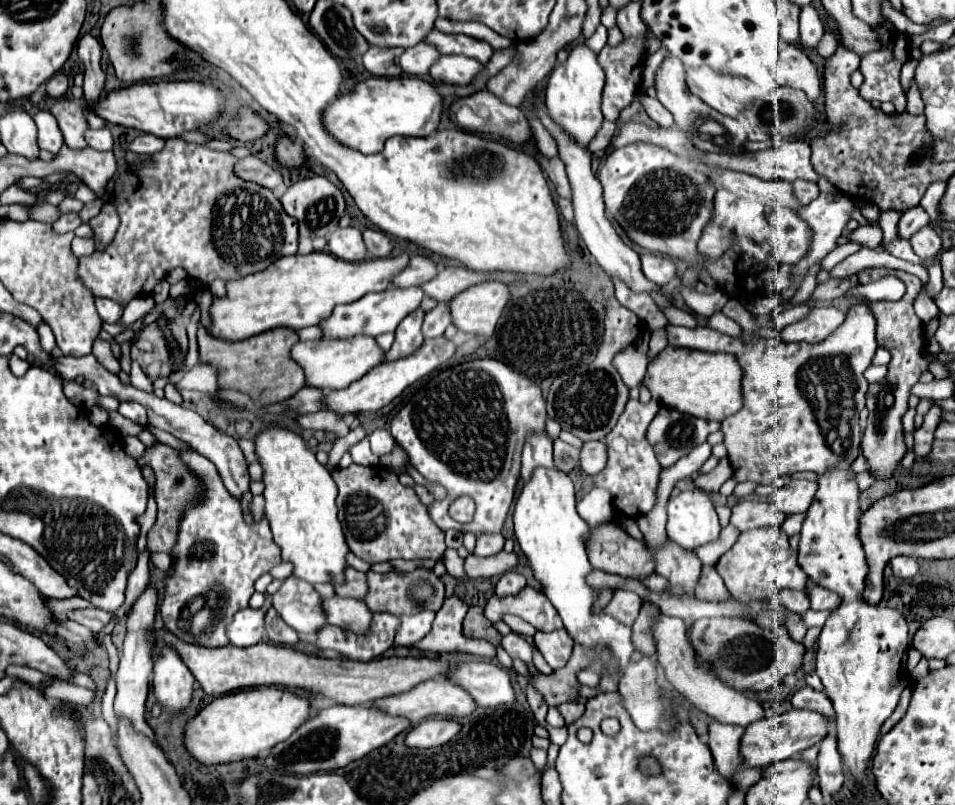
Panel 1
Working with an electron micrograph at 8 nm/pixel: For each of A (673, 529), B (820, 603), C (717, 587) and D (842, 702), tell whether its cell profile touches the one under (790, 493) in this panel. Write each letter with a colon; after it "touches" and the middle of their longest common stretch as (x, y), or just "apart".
A: apart
B: apart
C: apart
D: touches (813, 497)

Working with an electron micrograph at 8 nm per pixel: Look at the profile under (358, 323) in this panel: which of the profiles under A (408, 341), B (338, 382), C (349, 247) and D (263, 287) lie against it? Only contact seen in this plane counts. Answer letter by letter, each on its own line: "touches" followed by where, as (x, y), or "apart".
A: touches (404, 318)
B: touches (349, 337)
C: apart
D: touches (353, 301)

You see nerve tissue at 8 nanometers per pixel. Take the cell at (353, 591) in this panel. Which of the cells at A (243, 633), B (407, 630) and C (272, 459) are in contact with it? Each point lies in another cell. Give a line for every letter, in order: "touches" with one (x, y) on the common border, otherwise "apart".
A: apart
B: apart
C: touches (343, 576)

